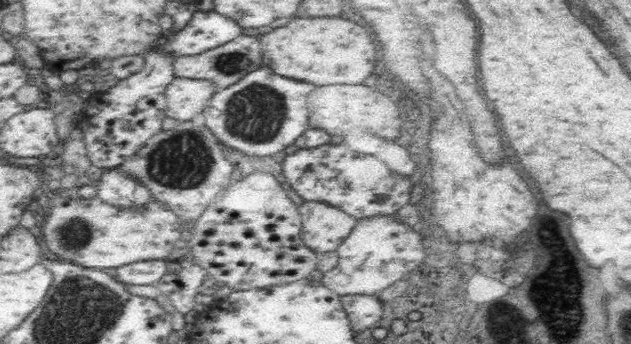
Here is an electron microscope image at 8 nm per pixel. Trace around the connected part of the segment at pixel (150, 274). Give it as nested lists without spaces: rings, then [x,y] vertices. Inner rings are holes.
[[[164,260],[142,261],[123,266],[122,270],[113,269],[110,272],[116,279],[125,284],[144,286],[144,284],[156,285],[162,276],[166,274],[166,262]]]

